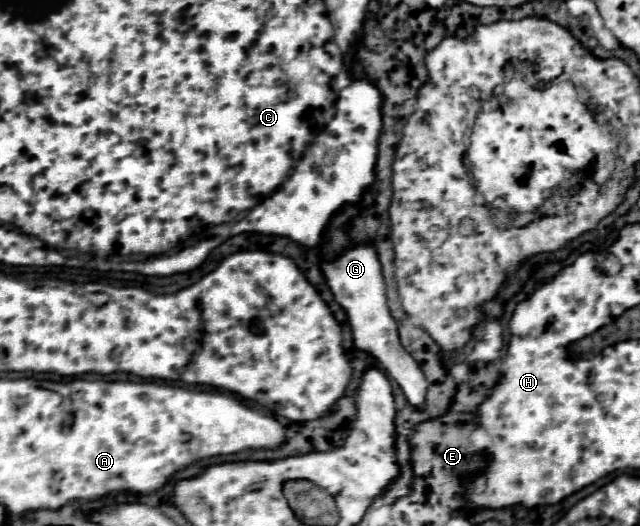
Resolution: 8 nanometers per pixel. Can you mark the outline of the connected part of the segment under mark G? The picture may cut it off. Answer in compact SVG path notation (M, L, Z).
M371 242L345 248L335 260L323 262L321 270L325 274L327 286L335 296L335 302L347 312L355 346L379 362L379 366L387 372L387 376L401 386L411 406L415 406L417 410L423 410L429 384L419 364L399 342L397 324L387 306L387 286L381 272L381 262L377 258L377 248Z

